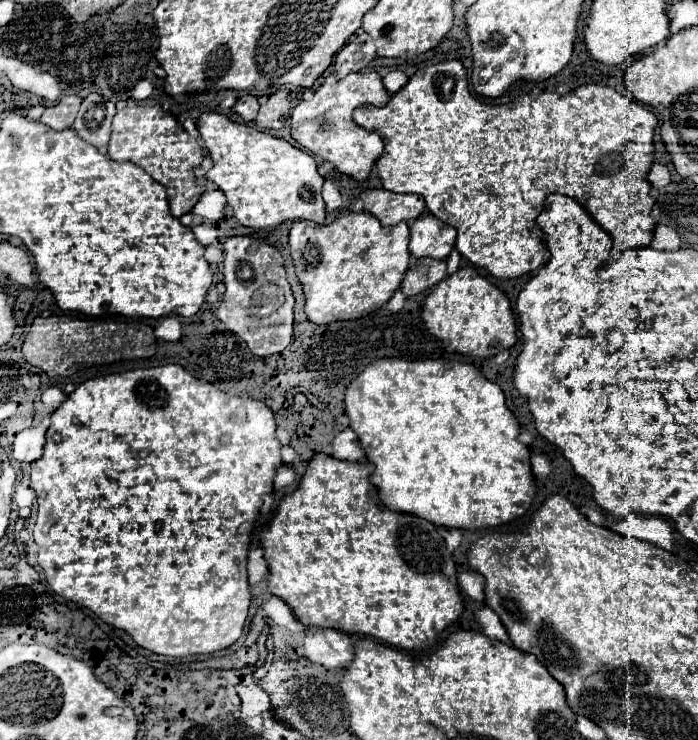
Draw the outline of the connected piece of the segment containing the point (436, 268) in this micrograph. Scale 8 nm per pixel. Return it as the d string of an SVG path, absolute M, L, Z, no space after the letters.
M411 256L409 270L403 278L401 290L405 296L415 296L429 290L431 286L441 282L445 276L447 276L447 264L443 260Z

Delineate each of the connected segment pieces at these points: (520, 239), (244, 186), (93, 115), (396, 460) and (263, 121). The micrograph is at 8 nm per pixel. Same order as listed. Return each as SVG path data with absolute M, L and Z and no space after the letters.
M445 60L445 62L439 62L439 64L429 64L425 66L423 70L415 72L409 82L399 90L395 92L389 102L381 108L377 106L359 106L353 110L353 120L357 122L357 126L361 126L363 130L369 130L369 132L377 132L383 140L383 154L379 156L377 160L377 174L383 182L383 188L391 190L391 192L413 192L413 194L419 194L425 198L425 204L427 204L427 210L437 216L439 220L443 220L445 224L449 226L455 226L457 228L457 242L455 242L455 248L475 266L481 266L485 270L489 270L493 276L497 278L517 278L517 276L523 276L527 272L533 272L537 268L541 268L547 258L549 258L549 250L543 242L543 230L537 228L535 224L535 218L539 216L539 212L543 210L543 200L547 194L553 194L553 192L559 192L559 194L565 194L565 196L573 196L581 202L581 206L593 216L593 220L605 230L611 234L613 238L613 248L611 248L611 258L619 258L625 250L629 248L641 248L641 246L649 246L651 242L651 236L653 236L655 229L655 220L651 218L651 210L653 210L653 196L649 194L651 192L651 184L647 182L647 172L649 172L649 166L653 162L653 132L655 132L655 126L657 126L657 116L647 110L645 106L641 106L639 102L635 100L629 100L625 98L623 94L619 94L617 90L609 88L609 86L597 86L597 84L585 84L585 86L579 86L577 90L573 90L571 94L565 94L565 96L559 96L557 92L541 92L539 96L531 96L527 92L521 92L513 98L513 102L507 102L507 104L483 104L477 96L473 96L469 92L469 86L467 86L467 72L461 64L461 60Z
M203 112L197 118L197 130L203 138L203 146L213 158L213 168L205 178L223 190L227 204L233 208L233 216L243 226L261 230L279 226L285 220L325 222L325 202L321 198L323 176L317 172L311 154L295 148L283 138L233 122L229 116L217 112Z
M89 94L83 98L79 114L75 118L73 130L95 148L103 148L109 142L111 118L115 114L115 104L105 100L101 94Z
M377 358L365 366L345 388L345 414L349 416L349 426L357 432L359 444L367 454L367 460L375 466L373 474L369 480L381 490L381 500L385 500L385 506L389 510L397 512L409 512L409 514L419 514L419 518L425 518L437 526L445 528L467 528L467 530L480 530L486 527L498 528L509 525L529 510L533 494L535 494L535 484L533 484L533 474L531 474L531 464L529 464L529 450L525 444L519 442L519 424L513 416L513 412L505 406L505 396L503 390L489 382L473 364L463 364L455 360L407 360L407 358Z
M285 88L277 90L275 94L271 94L267 98L261 98L261 110L255 118L257 128L261 128L261 130L283 128L285 120L289 116L289 108L291 108L291 100L289 100L289 92Z

